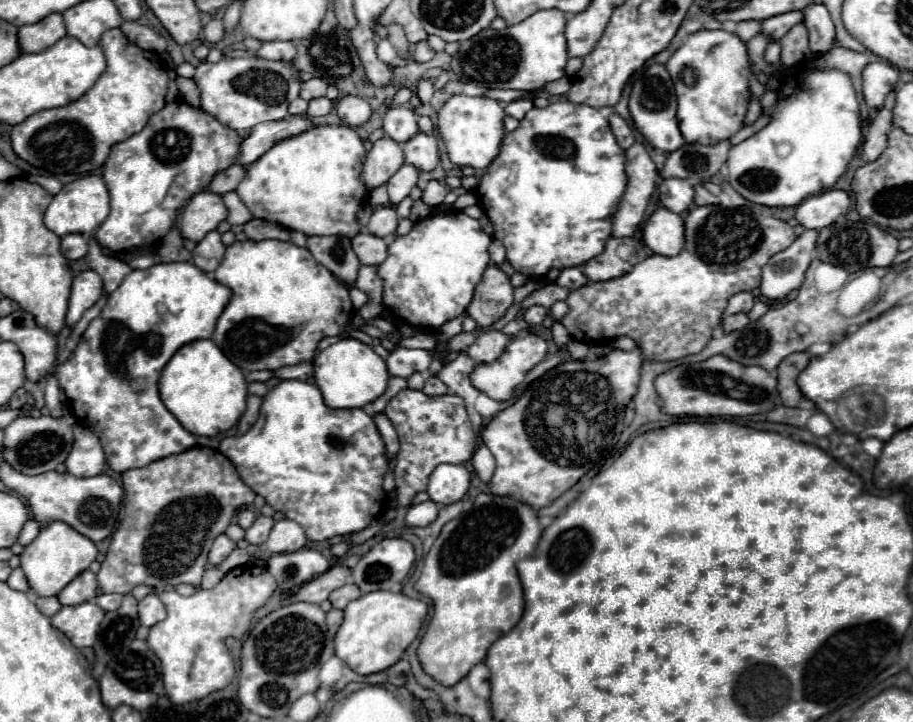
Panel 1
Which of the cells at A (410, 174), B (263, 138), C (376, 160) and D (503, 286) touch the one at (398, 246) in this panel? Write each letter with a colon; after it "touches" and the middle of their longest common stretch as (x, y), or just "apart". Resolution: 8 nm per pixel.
A: apart
B: apart
C: apart
D: touches (474, 288)

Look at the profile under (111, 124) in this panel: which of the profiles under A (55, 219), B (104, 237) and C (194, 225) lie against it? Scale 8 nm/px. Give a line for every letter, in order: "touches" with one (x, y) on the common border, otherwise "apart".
A: touches (90, 173)
B: touches (131, 136)
C: apart

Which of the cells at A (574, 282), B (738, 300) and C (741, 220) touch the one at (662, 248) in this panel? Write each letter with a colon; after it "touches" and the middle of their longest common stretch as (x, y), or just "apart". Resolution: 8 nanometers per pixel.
A: apart
B: apart
C: touches (683, 244)

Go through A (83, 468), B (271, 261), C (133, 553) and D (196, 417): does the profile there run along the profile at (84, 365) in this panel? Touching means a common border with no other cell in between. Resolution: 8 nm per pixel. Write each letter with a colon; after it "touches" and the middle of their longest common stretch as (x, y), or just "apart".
A: touches (98, 438)
B: touches (226, 305)
C: touches (159, 458)
D: touches (158, 387)

